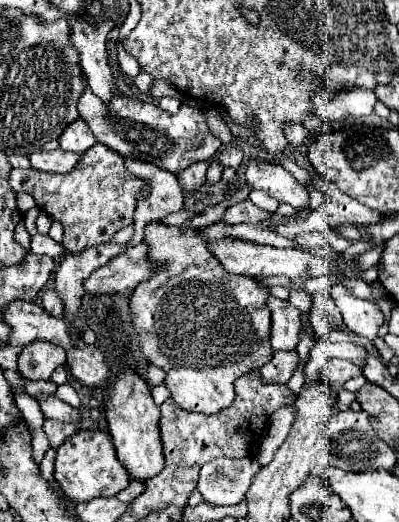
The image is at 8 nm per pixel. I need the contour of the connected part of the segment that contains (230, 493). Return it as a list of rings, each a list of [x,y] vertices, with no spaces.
[[[213,459],[203,465],[197,491],[207,503],[235,505],[245,499],[253,475],[261,469],[257,459]]]

